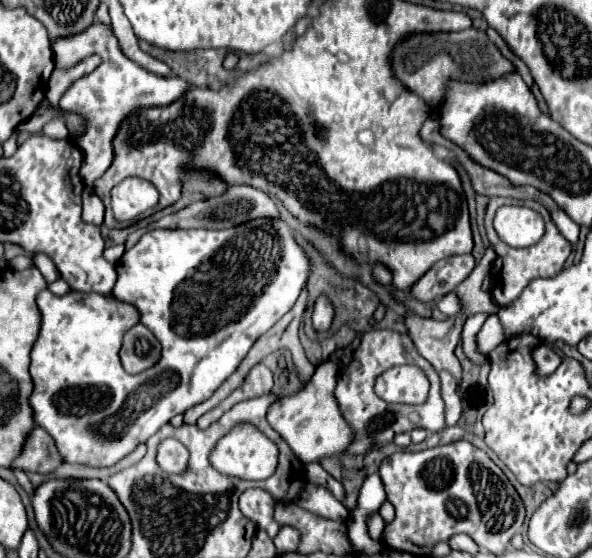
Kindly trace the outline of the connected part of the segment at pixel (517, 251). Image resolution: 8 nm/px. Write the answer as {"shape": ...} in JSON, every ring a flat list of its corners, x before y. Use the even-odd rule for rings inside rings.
{"shape":[[492,198,490,204,488,204,488,210,486,210,486,232,488,232,490,244,494,246,494,250,496,250,496,254,498,254,498,258,496,258,496,262,494,262,494,268,492,268,492,272,490,272,490,274,492,274,492,290,490,290,490,294,492,294,492,298,496,300,498,306,508,306,508,304,512,304,512,302,520,296,520,292,524,290,524,286,526,286,530,280,556,276,556,274,564,268,564,262,566,262,566,258,570,256,570,252,572,252,572,244,568,244,568,240,560,234,560,230,558,230,556,224,552,222,548,210,546,210,540,202,536,202,536,200],[504,204,528,206,528,208,536,210,536,212,540,212,540,214,544,216,544,220,546,220,546,234,542,236,542,240,540,240,538,244,528,246,528,248,512,248,512,246,504,244,504,242,498,238,498,234,496,234,494,226,492,226,492,220,494,220,496,210,498,210,500,206,504,206]]}

